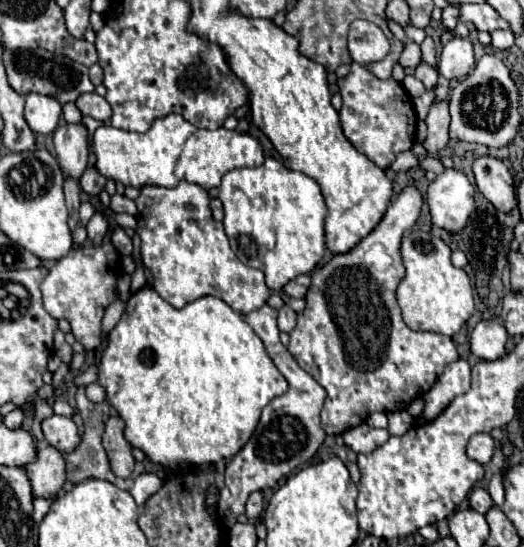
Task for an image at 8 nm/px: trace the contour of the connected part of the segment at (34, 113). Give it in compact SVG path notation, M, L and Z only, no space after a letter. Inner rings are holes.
M29 94L25 98L25 120L35 134L49 134L57 128L61 116L61 106L55 98L41 94Z

